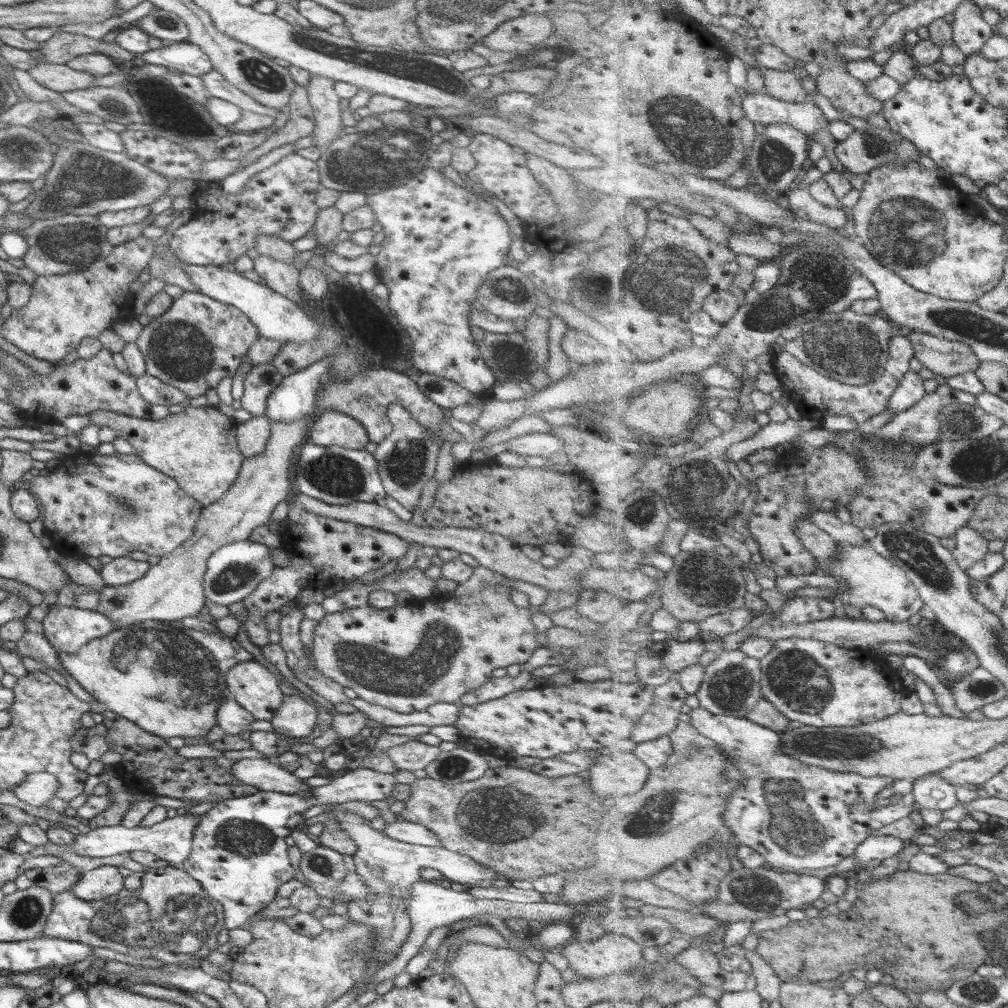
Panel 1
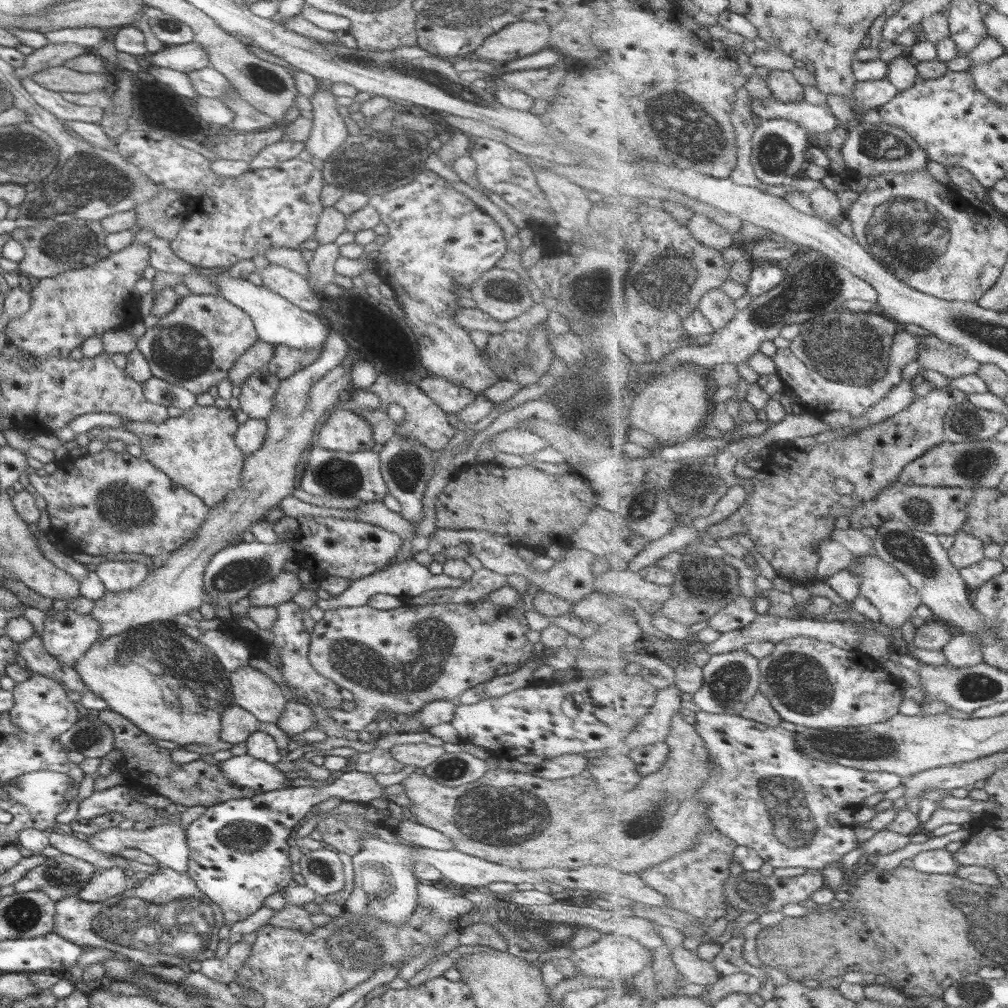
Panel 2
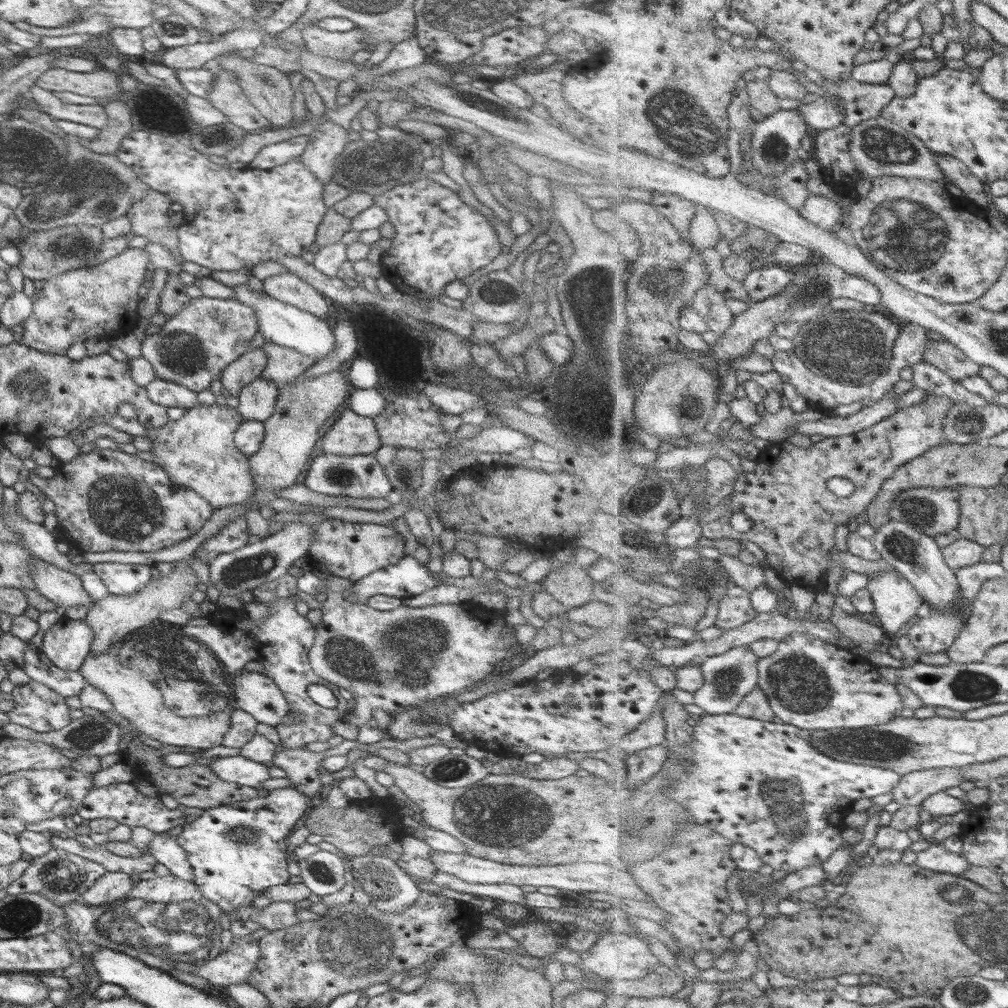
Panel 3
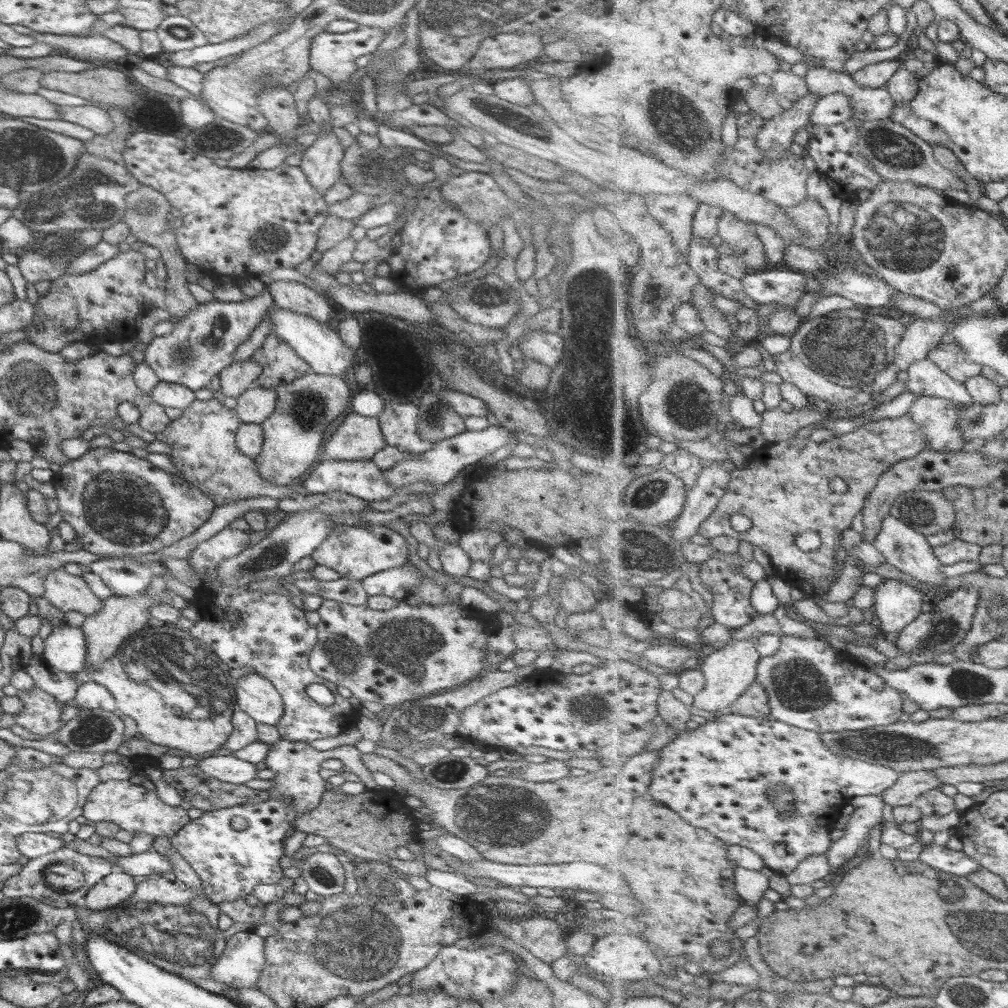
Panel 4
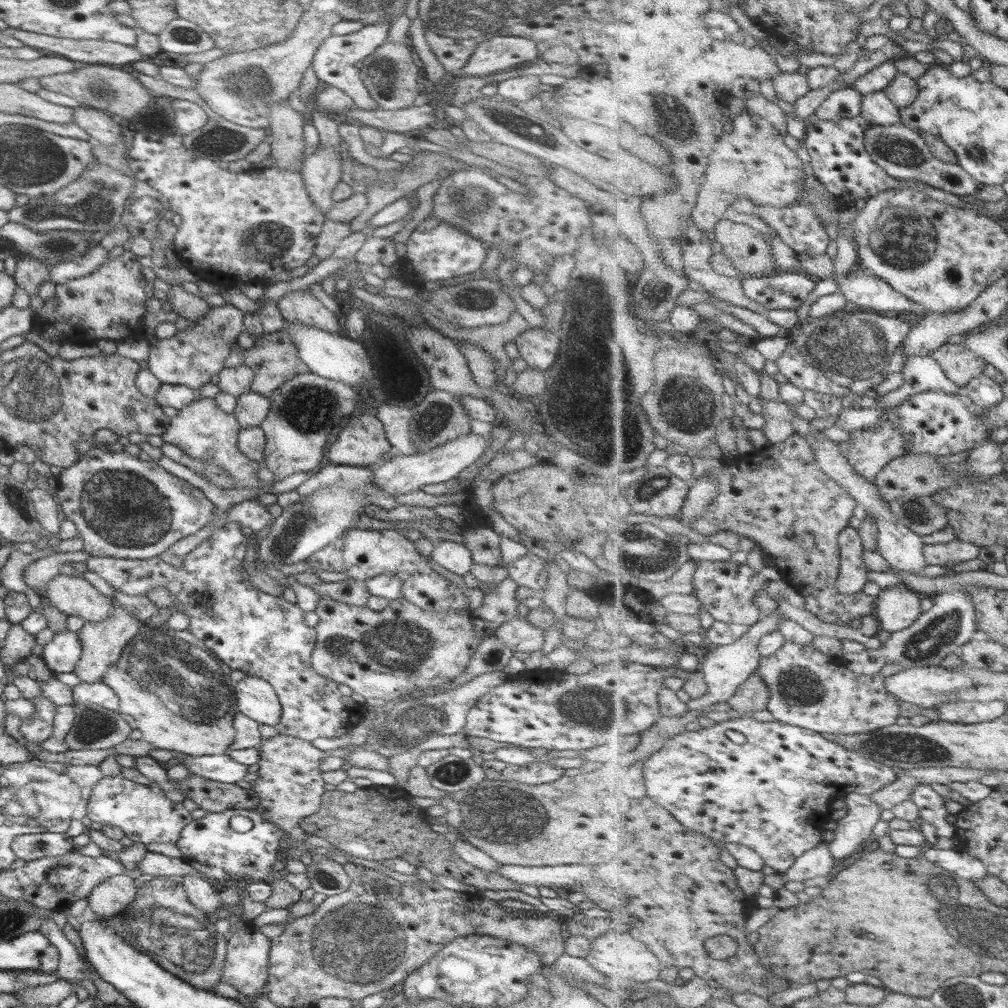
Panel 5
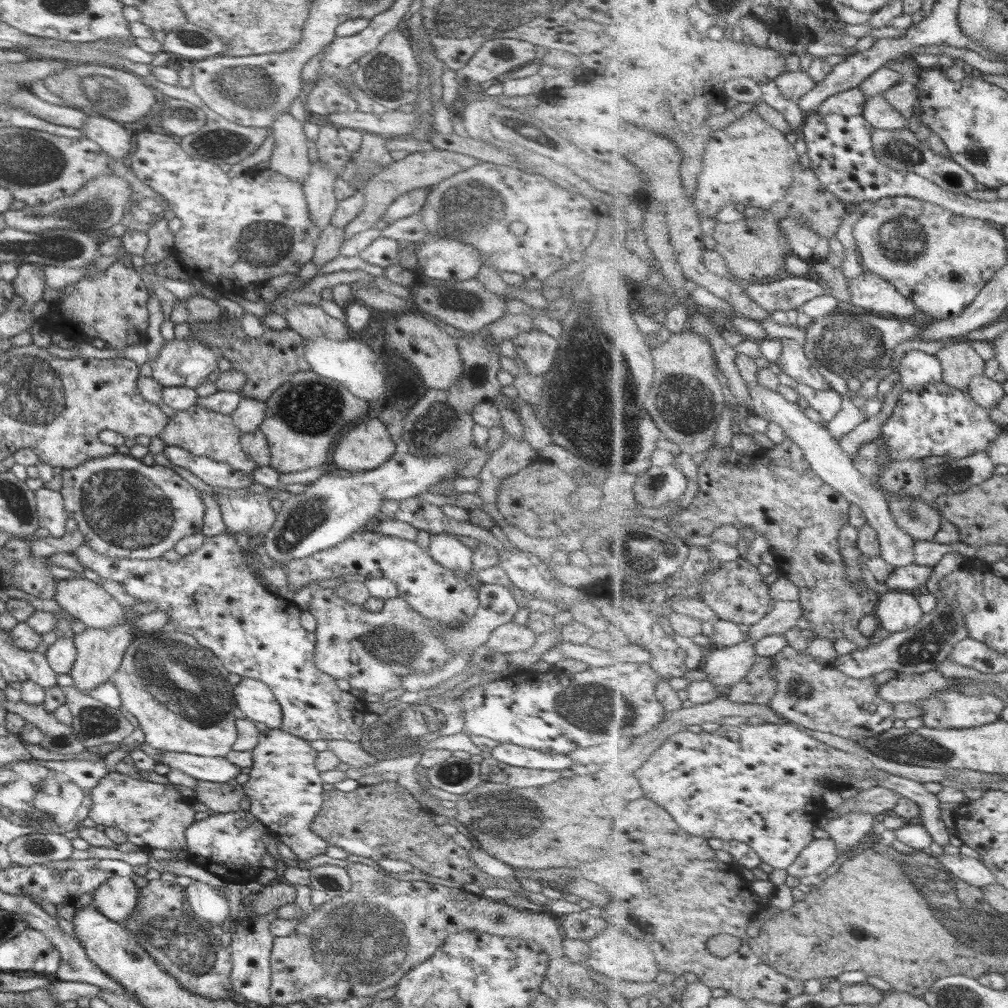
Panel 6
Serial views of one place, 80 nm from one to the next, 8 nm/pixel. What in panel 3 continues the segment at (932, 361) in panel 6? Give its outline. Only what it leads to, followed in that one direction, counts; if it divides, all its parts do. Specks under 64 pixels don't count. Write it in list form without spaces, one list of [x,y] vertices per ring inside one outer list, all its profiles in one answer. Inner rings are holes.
[[[922,361],[915,364],[912,371],[914,387],[921,388],[929,396],[945,396],[954,404],[963,404],[969,407],[981,408],[991,404],[983,396],[967,390],[965,386],[961,385],[961,381],[954,380],[933,364]]]

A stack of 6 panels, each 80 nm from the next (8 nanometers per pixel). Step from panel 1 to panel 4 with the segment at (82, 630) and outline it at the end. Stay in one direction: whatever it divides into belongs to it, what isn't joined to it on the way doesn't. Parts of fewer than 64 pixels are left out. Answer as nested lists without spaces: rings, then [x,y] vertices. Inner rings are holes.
[[[63,622],[43,641],[43,658],[55,670],[80,674],[84,670],[85,637],[81,627]]]

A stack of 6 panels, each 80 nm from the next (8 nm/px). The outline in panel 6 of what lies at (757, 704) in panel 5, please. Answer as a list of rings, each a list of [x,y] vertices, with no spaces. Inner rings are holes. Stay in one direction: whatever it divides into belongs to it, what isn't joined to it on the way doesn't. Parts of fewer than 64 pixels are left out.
[[[757,656],[750,673],[730,688],[729,698],[745,704],[770,704],[777,692],[774,679],[775,658]]]

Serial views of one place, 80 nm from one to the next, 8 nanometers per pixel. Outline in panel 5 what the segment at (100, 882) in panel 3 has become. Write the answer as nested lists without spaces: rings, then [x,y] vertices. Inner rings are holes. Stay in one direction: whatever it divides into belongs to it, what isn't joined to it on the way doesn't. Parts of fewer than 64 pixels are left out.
[[[130,873],[117,874],[97,884],[87,896],[87,905],[101,920],[125,910],[135,898],[138,884]]]

